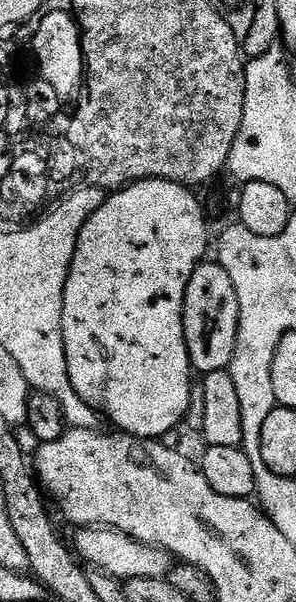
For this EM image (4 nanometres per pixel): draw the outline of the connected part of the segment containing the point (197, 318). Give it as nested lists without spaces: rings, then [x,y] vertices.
[[[201,263],[193,271],[193,279],[189,279],[189,287],[185,291],[183,308],[185,343],[191,368],[199,375],[226,370],[230,366],[239,326],[237,291],[233,291],[233,279],[229,279],[229,271],[225,271],[225,267],[218,263],[207,264]]]

